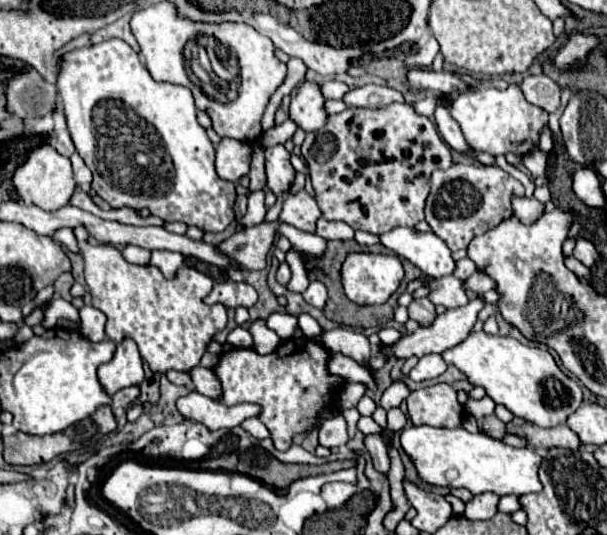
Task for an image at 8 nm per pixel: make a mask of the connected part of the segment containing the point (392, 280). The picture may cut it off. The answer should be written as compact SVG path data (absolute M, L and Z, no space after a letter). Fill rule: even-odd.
M348 255L342 267L342 283L348 299L360 305L380 305L398 289L404 269L398 257L390 255Z

